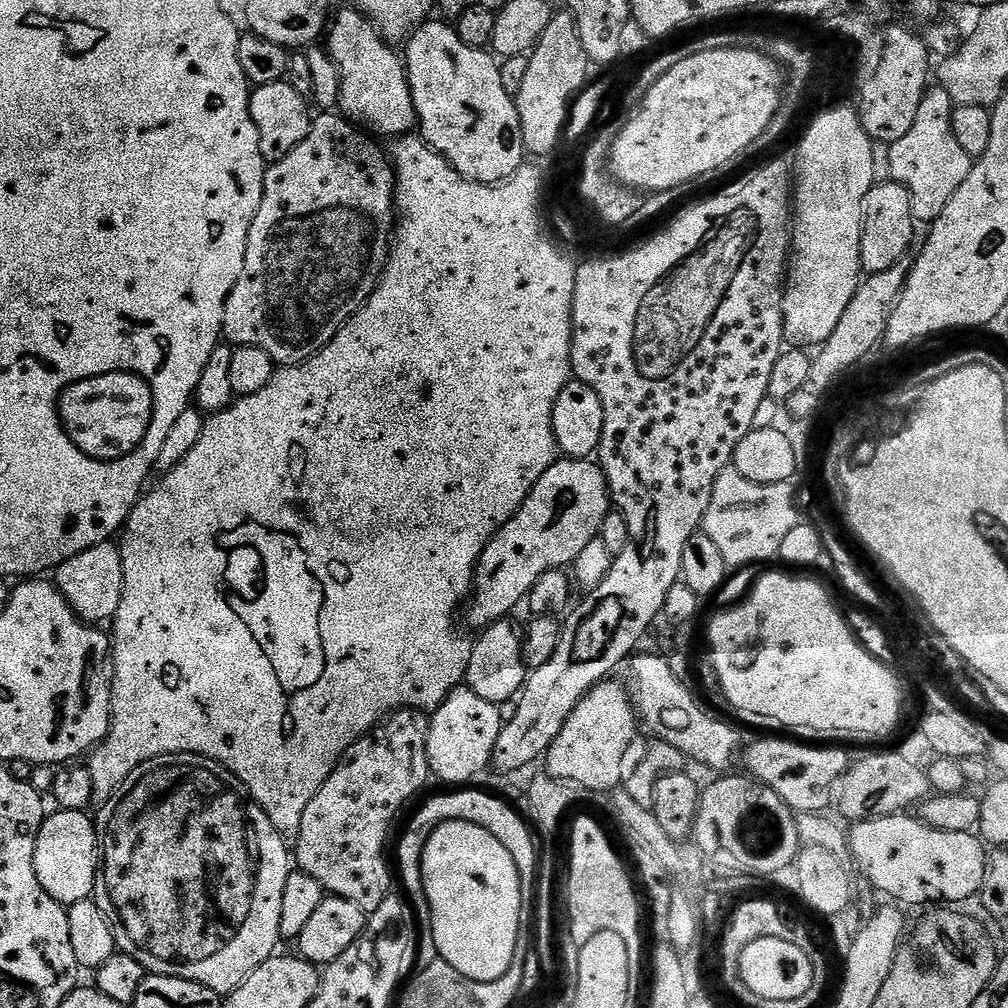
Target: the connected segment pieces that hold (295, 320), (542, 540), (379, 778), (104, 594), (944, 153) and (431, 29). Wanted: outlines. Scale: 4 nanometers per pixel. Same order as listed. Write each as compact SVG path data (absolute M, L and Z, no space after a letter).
M328 110L313 119L310 134L306 134L306 138L302 138L302 142L298 142L298 146L294 146L294 150L290 150L286 158L282 158L276 164L267 165L264 173L262 206L258 206L258 214L254 214L254 222L250 226L250 238L246 242L244 273L238 278L234 290L230 290L230 298L226 302L224 311L222 336L229 345L266 350L266 354L270 354L273 364L277 366L301 364L303 360L308 360L314 354L321 352L336 337L340 327L372 297L372 291L380 283L380 275L388 265L388 253L394 239L393 232L398 224L396 169L389 153L385 149L383 152L375 143L379 144L371 135L365 134L356 125L349 124L343 115Z
M571 458L557 459L555 464L534 482L534 490L522 502L522 506L514 514L510 522L503 524L490 538L486 550L482 550L480 560L476 563L476 579L474 581L474 600L476 604L469 603L468 624L475 630L483 630L489 624L503 620L516 607L523 605L528 599L528 592L546 574L546 570L555 568L567 569L576 559L583 557L588 551L590 542L594 542L600 535L600 527L610 511L610 497L608 483L604 471L599 463L591 459L574 460Z
M398 708L390 716L384 717L372 731L367 732L336 764L336 769L326 778L322 790L310 798L306 814L302 814L302 830L294 842L294 860L299 871L310 874L322 882L325 893L341 896L366 914L371 914L382 906L382 902L393 891L394 872L390 860L384 857L384 847L388 844L388 831L396 820L396 815L404 808L407 800L415 801L425 791L424 783L430 780L428 767L428 722L427 711L419 708Z
M109 542L90 546L90 550L82 550L82 554L74 554L66 562L62 562L54 570L56 589L66 598L66 602L76 611L76 615L85 624L100 626L111 621L118 610L118 602L122 602L122 586L124 571L122 570L122 554L119 543Z
M939 86L927 89L918 106L914 126L902 138L890 145L890 177L910 194L912 217L921 225L931 225L946 210L946 202L954 198L958 186L966 182L974 163L973 157L958 146L952 129L953 102L950 94Z
M429 18L412 31L406 41L402 59L406 65L408 85L414 98L418 132L425 144L433 148L458 174L479 184L501 184L522 167L526 159L522 122L513 96L502 86L500 64L491 51L466 46L455 27L443 19Z

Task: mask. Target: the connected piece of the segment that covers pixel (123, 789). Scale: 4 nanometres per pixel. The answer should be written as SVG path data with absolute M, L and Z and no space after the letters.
M189 752L150 758L150 762L142 762L142 766L138 766L138 770L134 770L134 774L130 774L130 778L122 782L122 786L118 786L118 790L105 804L99 805L98 811L100 813L95 813L94 819L96 836L100 840L102 867L98 872L94 899L114 930L117 949L140 963L145 973L177 976L227 994L242 986L242 982L246 982L246 978L250 978L250 974L254 974L254 970L258 970L262 962L277 955L276 943L281 943L282 940L282 890L286 890L286 878L290 871L290 848L281 838L280 831L270 822L268 815L256 805L244 783L229 768L210 758Z

